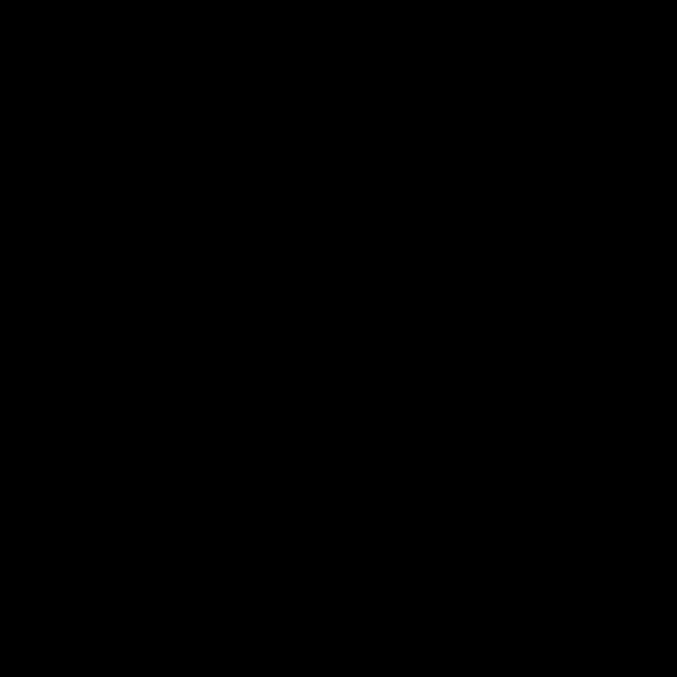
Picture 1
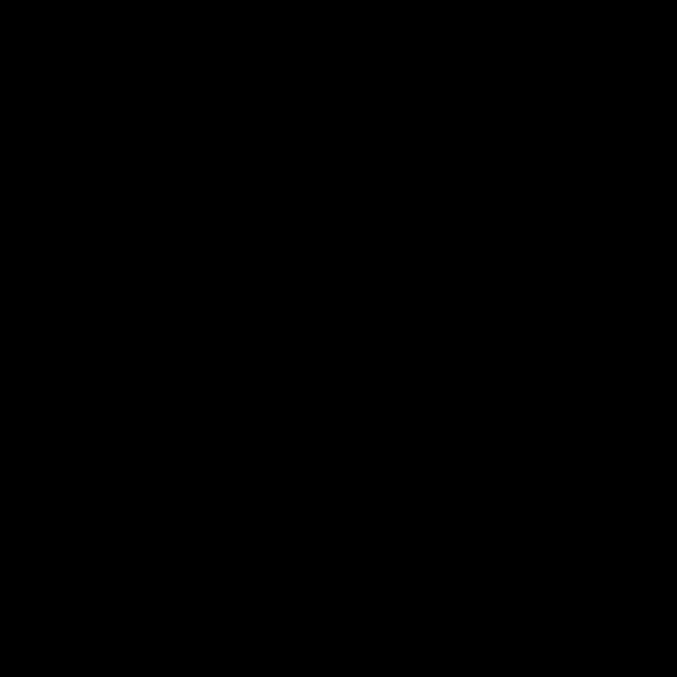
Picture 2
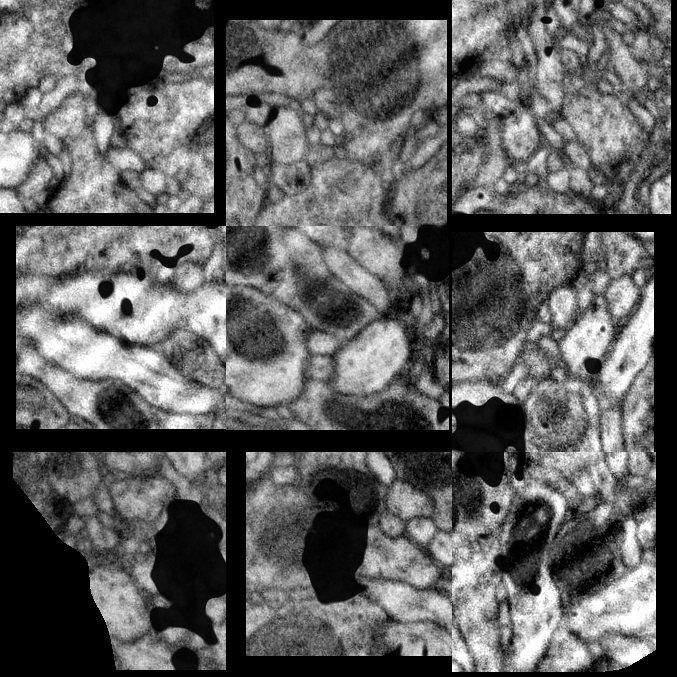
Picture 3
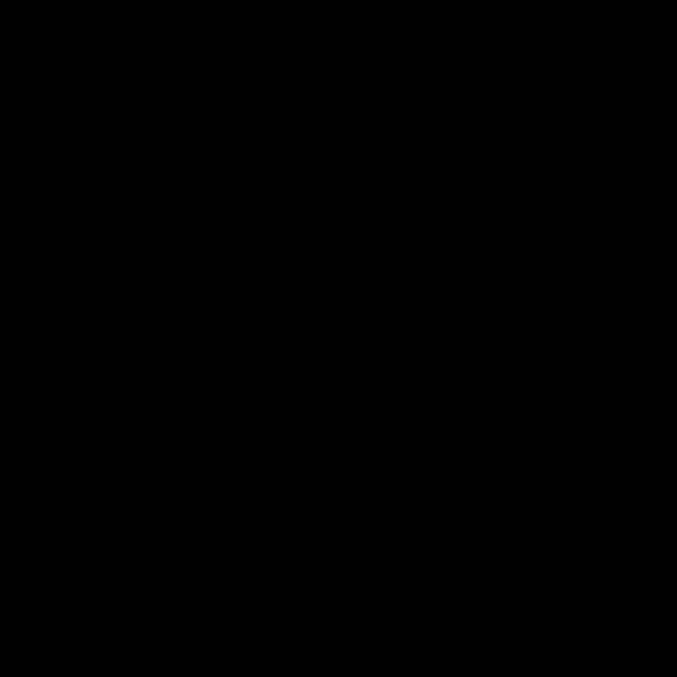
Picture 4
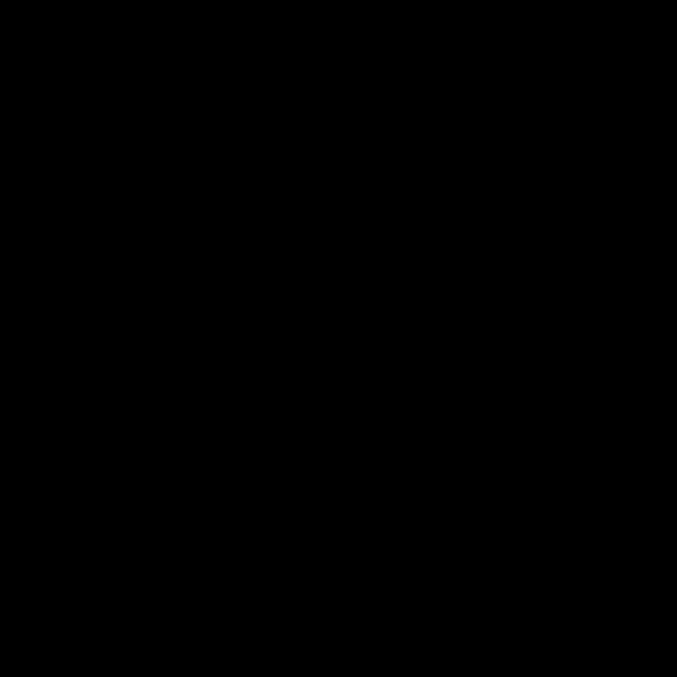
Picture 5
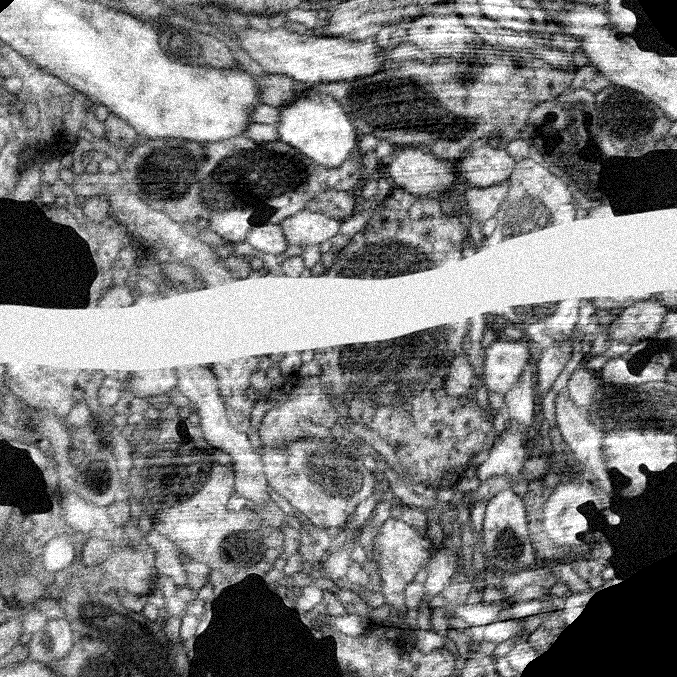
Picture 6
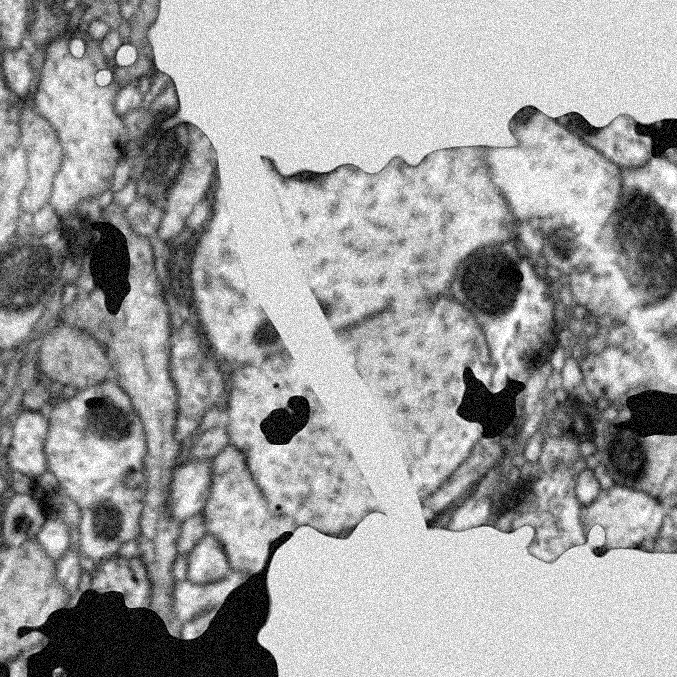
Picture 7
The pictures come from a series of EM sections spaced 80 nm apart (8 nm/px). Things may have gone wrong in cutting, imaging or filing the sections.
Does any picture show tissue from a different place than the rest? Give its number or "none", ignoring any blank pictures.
7

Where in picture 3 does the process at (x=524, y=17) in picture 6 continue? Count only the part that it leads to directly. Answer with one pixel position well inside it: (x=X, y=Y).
(x=447, y=549)

